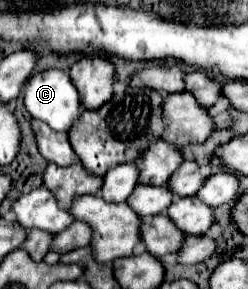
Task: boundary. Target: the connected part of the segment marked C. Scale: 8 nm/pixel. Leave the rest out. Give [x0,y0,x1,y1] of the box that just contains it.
[24,70,84,132]

